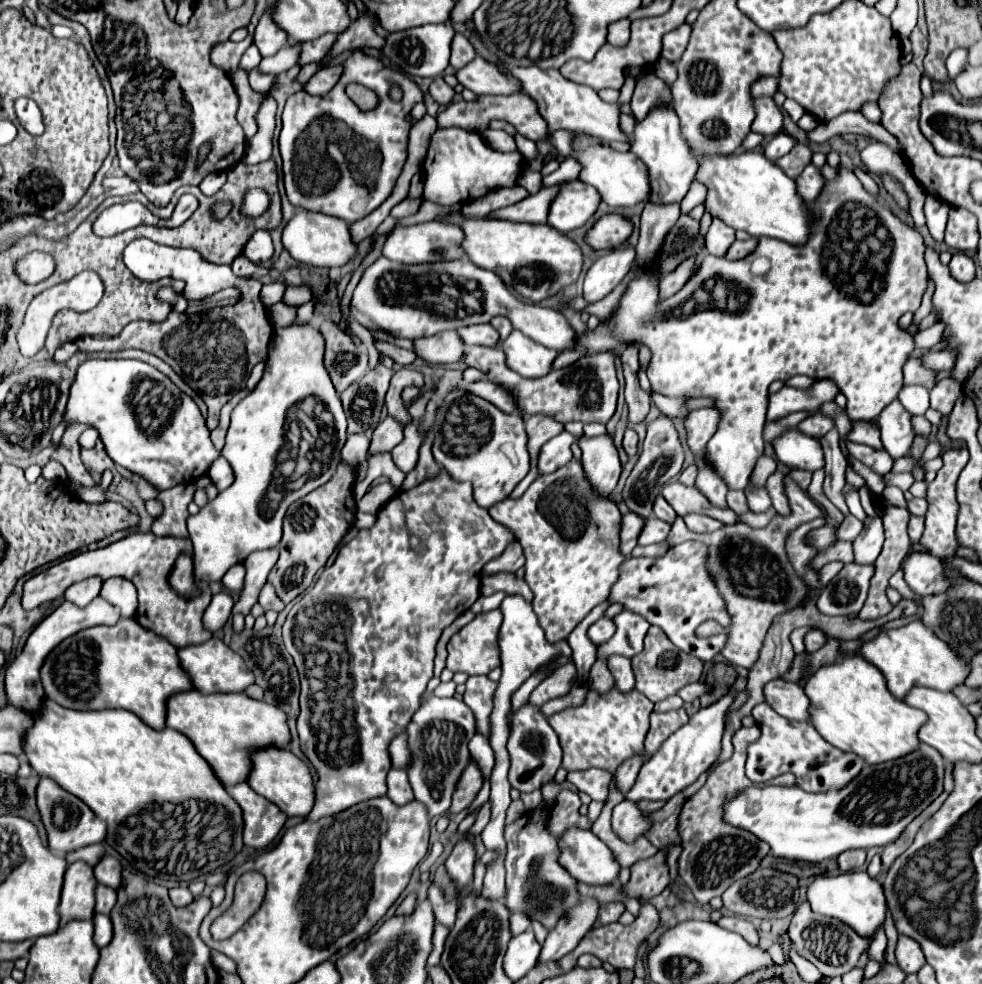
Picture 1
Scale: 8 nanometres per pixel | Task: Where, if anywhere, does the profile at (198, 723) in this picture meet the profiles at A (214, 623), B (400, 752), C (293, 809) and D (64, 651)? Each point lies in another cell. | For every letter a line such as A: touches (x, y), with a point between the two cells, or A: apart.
A: apart
B: apart
C: touches (262, 750)
D: touches (171, 697)

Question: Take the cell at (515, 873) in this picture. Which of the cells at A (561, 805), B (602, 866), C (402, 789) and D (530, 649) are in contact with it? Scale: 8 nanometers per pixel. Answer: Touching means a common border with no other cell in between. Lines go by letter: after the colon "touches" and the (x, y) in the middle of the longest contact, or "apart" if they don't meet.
A: touches (546, 823)
B: touches (563, 864)
C: apart
D: touches (503, 860)

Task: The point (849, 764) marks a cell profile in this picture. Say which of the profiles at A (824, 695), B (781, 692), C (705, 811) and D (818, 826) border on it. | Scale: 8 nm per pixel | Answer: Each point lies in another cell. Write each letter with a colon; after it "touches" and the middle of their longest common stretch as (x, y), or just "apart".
A: touches (835, 746)
B: touches (782, 715)
C: touches (746, 756)
D: touches (830, 788)

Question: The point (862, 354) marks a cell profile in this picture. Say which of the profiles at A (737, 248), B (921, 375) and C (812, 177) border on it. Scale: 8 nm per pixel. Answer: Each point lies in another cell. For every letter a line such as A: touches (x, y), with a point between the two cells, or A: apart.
A: touches (745, 256)
B: touches (903, 372)
C: touches (819, 193)

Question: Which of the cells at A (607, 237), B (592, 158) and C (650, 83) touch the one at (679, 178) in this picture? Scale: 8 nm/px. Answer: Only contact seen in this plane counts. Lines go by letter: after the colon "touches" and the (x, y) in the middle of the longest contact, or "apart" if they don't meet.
A: apart
B: touches (647, 171)
C: touches (653, 106)

